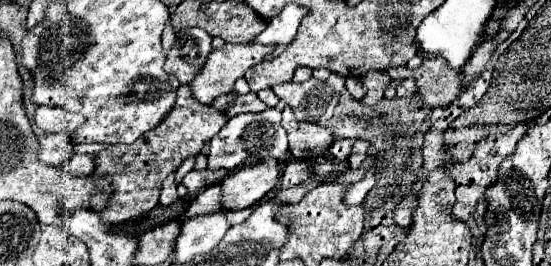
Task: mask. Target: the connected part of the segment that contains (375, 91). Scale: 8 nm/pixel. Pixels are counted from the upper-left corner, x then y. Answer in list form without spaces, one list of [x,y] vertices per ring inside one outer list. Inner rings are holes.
[[[374,70],[374,72],[368,72],[366,76],[362,76],[360,82],[362,82],[366,94],[364,94],[364,98],[358,100],[358,102],[360,102],[362,106],[374,106],[378,100],[382,100],[384,90],[386,90],[386,86],[390,84],[390,78],[388,78],[386,72]]]

